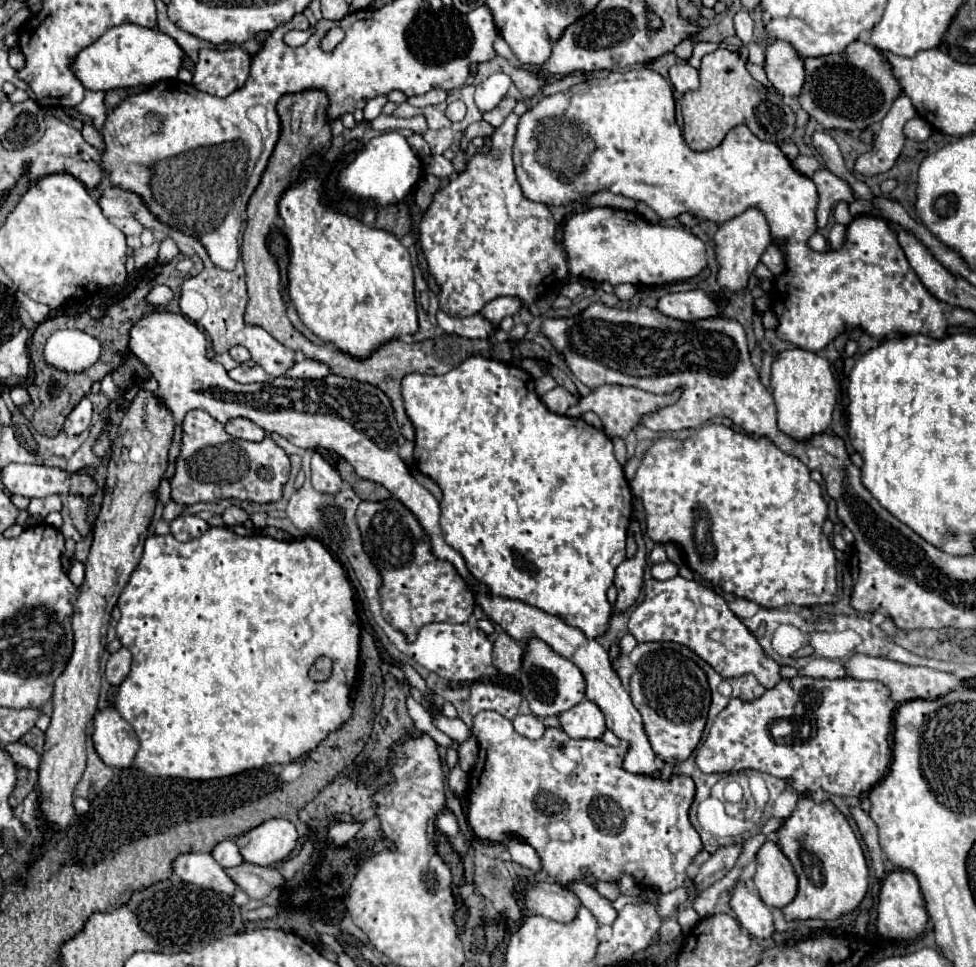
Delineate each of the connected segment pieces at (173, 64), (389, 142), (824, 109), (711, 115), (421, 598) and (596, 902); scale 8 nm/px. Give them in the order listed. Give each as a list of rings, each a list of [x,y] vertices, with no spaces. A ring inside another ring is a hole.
[[[123,23],[123,25],[111,27],[93,45],[85,47],[77,55],[73,63],[73,71],[85,89],[91,89],[91,91],[125,89],[125,87],[153,85],[157,81],[175,79],[183,63],[183,57],[185,57],[185,51],[167,33],[159,29],[147,29],[135,23]]]
[[[385,131],[373,137],[351,161],[347,167],[339,171],[337,189],[341,193],[351,193],[361,199],[375,201],[377,205],[397,205],[405,201],[413,185],[419,181],[423,173],[421,159],[411,151],[407,139],[397,131]]]
[[[853,41],[839,55],[805,59],[805,85],[799,93],[799,103],[813,119],[819,121],[823,129],[857,131],[881,123],[901,93],[903,91],[883,53],[869,43]]]
[[[719,47],[703,55],[699,75],[701,87],[693,93],[685,93],[681,101],[683,137],[691,149],[705,151],[717,147],[729,129],[741,125],[741,119],[759,139],[789,141],[789,107],[783,101],[775,101],[773,91],[749,75],[737,51]]]
[[[389,497],[385,501],[361,501],[355,517],[363,537],[363,549],[381,575],[379,599],[383,617],[389,625],[405,631],[413,641],[417,629],[425,623],[469,621],[475,607],[473,589],[449,561],[441,561],[431,553],[429,535],[399,499]]]
[[[573,883],[573,885],[567,885],[567,889],[577,893],[581,903],[595,915],[599,927],[613,925],[613,921],[617,919],[619,913],[613,909],[613,905],[611,905],[611,901],[607,897],[603,897],[601,893],[597,893],[593,887],[589,887],[585,883]]]

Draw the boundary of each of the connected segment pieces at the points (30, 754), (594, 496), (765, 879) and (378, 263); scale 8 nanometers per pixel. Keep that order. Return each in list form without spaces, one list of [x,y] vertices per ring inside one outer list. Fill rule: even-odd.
[[[9,743],[9,745],[5,745],[5,751],[21,767],[27,767],[27,769],[37,769],[39,767],[39,755],[31,747],[25,747],[21,743]]]
[[[469,357],[467,361],[463,361],[459,367],[451,369],[445,375],[411,373],[403,379],[401,389],[403,389],[405,411],[415,427],[417,467],[441,487],[443,491],[441,529],[443,529],[445,541],[463,555],[471,575],[479,583],[487,585],[493,595],[517,599],[533,607],[539,607],[541,611],[559,617],[567,625],[581,629],[589,639],[597,639],[605,635],[611,621],[611,603],[607,601],[607,589],[613,585],[617,565],[625,561],[625,537],[627,537],[627,527],[631,519],[631,499],[633,499],[623,467],[613,455],[611,439],[603,431],[585,423],[583,419],[551,413],[535,391],[535,379],[513,363],[503,363],[503,361],[485,359],[485,357]]]
[[[763,843],[757,853],[757,873],[753,877],[761,899],[771,909],[783,909],[797,895],[797,875],[791,861],[777,843]]]
[[[309,159],[305,163],[305,171],[301,173],[301,181],[285,191],[279,203],[279,215],[285,221],[285,233],[291,245],[289,297],[299,319],[323,343],[333,343],[335,349],[355,359],[367,359],[377,347],[419,329],[410,254],[395,235],[367,227],[359,219],[335,213],[331,207],[323,205],[319,179],[315,179],[315,167],[317,159]]]

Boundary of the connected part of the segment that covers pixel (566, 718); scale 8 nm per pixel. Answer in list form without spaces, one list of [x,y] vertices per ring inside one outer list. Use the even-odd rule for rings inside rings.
[[[583,699],[579,705],[563,711],[559,715],[559,723],[561,729],[573,739],[601,739],[605,733],[603,713],[589,699]]]

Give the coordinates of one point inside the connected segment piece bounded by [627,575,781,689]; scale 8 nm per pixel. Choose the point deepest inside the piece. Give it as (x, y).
(687, 612)

